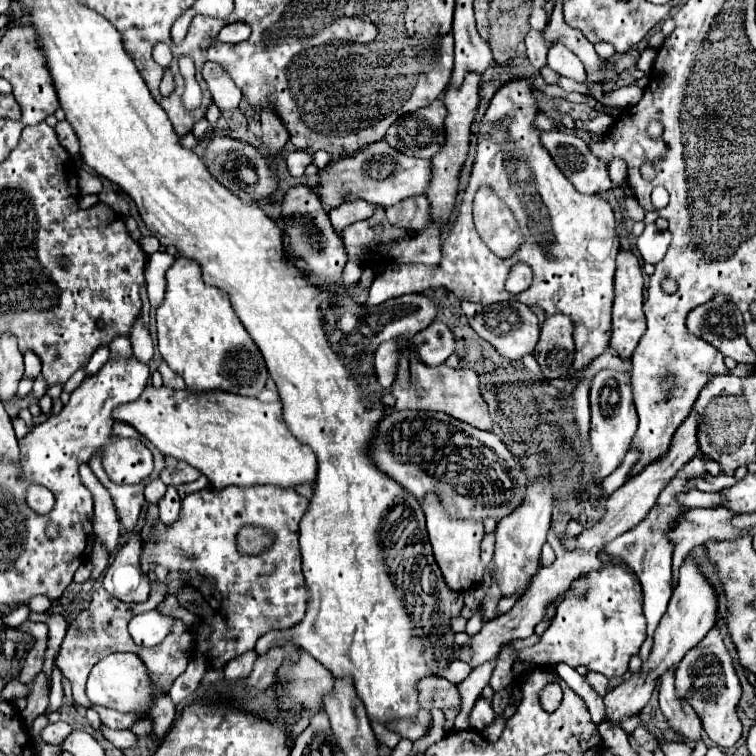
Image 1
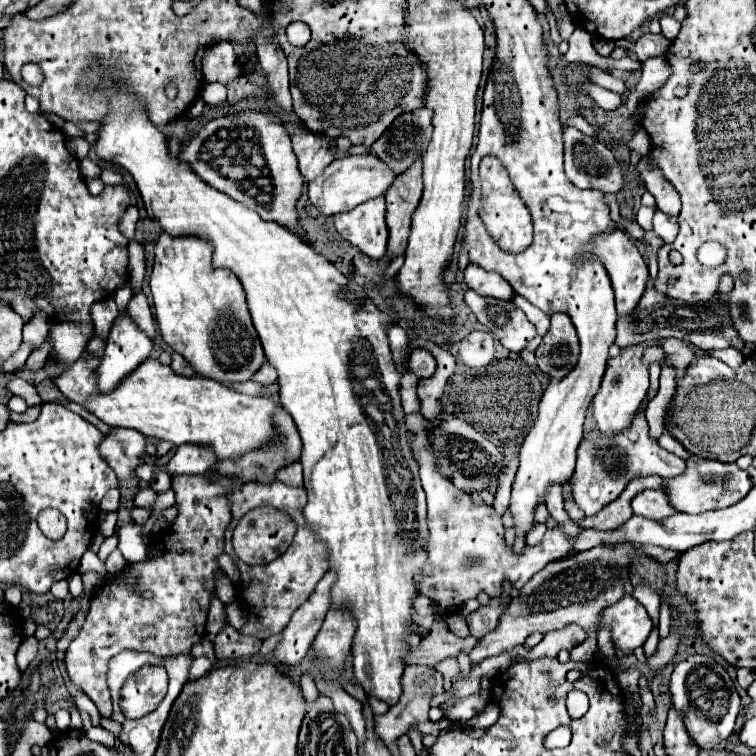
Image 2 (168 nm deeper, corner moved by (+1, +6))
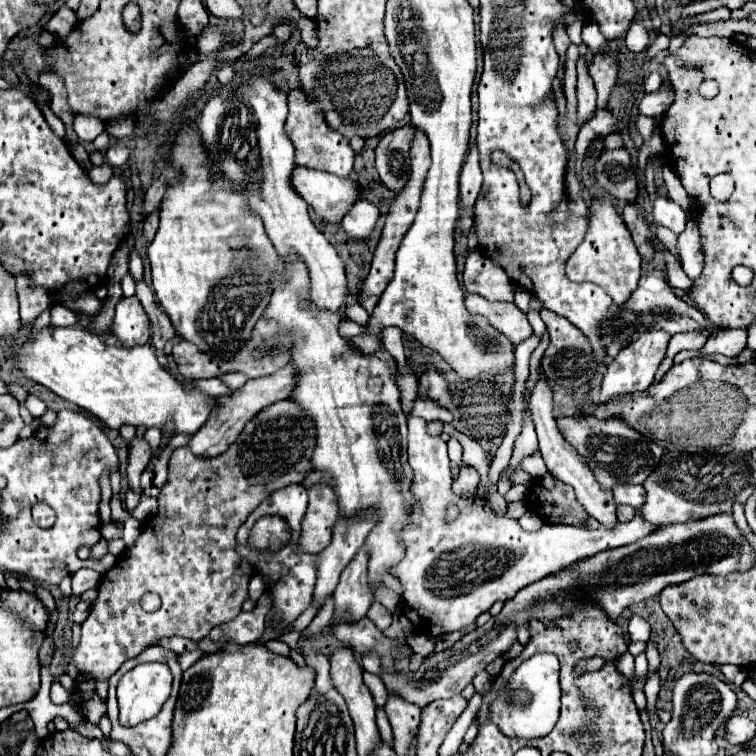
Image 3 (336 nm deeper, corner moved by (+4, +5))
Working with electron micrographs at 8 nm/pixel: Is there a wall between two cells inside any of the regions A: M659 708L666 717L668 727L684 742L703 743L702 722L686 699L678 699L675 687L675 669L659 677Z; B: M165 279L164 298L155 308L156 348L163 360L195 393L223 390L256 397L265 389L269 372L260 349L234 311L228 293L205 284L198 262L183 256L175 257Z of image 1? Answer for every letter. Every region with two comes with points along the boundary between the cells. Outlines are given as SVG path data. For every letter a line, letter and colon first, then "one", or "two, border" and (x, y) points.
A: one
B: one

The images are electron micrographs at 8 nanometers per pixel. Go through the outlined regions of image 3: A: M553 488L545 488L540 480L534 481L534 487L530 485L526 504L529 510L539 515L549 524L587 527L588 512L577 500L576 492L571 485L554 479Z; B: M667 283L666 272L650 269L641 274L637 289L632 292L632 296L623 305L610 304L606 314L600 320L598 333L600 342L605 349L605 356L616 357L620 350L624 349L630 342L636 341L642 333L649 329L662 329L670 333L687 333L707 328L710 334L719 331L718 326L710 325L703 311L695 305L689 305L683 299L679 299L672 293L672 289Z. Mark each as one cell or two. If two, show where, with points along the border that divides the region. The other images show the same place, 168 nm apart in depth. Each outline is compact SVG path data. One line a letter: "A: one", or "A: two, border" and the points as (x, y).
A: one
B: one

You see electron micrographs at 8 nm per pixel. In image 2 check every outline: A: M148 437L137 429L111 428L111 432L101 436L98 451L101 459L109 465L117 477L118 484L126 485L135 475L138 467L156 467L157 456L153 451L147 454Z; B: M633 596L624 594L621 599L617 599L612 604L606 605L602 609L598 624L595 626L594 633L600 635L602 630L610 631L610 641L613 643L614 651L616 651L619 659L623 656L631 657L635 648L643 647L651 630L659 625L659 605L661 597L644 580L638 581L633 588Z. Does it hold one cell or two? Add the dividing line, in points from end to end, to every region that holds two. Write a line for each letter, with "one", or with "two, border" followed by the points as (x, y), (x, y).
A: one
B: two, border (634, 596), (646, 611), (654, 625)

